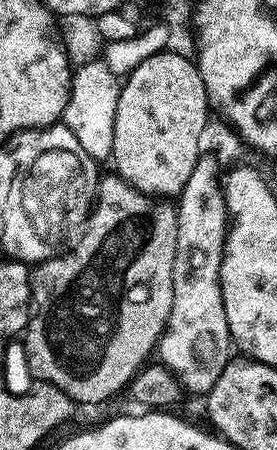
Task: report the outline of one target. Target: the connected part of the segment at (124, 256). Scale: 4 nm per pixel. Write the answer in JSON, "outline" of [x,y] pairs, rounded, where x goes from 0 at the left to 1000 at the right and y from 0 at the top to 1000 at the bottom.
{"outline":[[[426,391],[375,393],[357,409],[350,447],[336,460],[336,473],[314,487],[300,504],[285,536],[253,549],[238,560],[209,564],[137,584],[112,600],[112,624],[119,629],[119,680],[137,696],[101,713],[90,736],[90,767],[101,791],[101,813],[116,833],[184,858],[202,858],[227,876],[260,884],[260,896],[289,893],[372,893],[386,887],[412,887],[430,873],[426,867],[462,856],[473,842],[516,818],[523,798],[563,776],[567,762],[599,729],[599,711],[610,702],[614,678],[625,664],[625,596],[628,560],[639,551],[639,480],[635,460],[603,444],[563,444],[549,433],[516,431],[505,422],[484,422],[458,404]]]}

